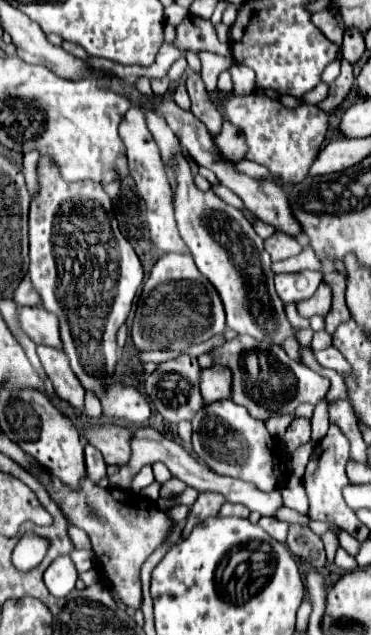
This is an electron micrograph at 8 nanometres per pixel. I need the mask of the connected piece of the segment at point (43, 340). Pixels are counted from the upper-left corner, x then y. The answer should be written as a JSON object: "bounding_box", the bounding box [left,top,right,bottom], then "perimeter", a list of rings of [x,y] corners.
{"bounding_box":[17,307,59,349],"perimeter":[[[19,307],[17,319],[33,343],[59,349],[59,321],[55,321],[55,317],[51,317],[43,307]]]}

